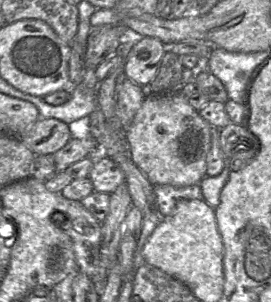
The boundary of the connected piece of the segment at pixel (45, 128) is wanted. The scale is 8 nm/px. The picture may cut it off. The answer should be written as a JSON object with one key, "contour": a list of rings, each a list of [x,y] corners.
{"contour":[[[40,118],[20,139],[35,155],[53,154],[71,138],[66,123],[55,118]]]}

